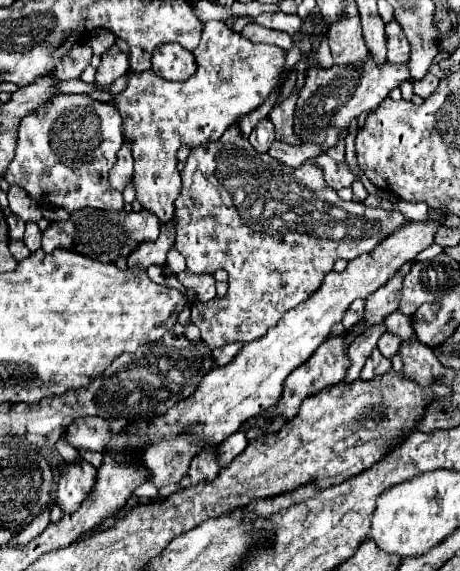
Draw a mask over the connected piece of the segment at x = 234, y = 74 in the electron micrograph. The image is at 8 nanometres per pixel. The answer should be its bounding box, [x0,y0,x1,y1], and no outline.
[112,21,286,223]

